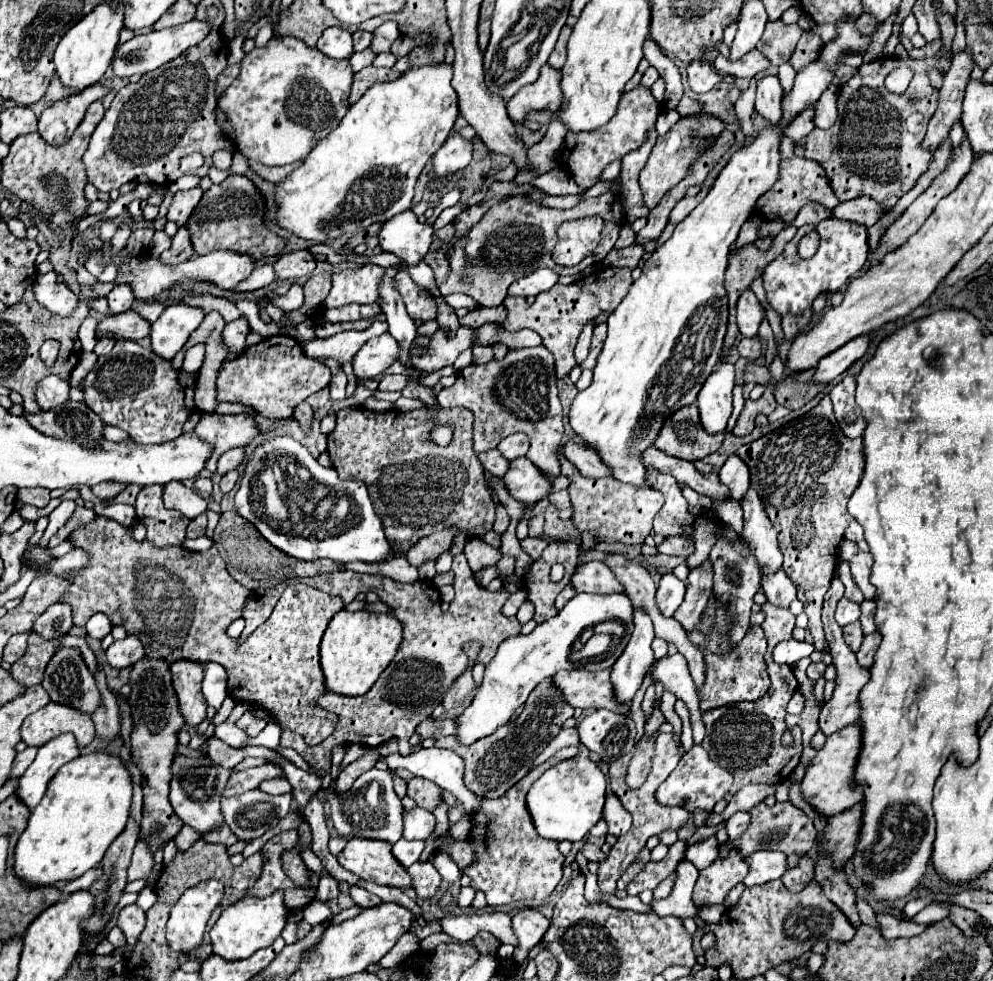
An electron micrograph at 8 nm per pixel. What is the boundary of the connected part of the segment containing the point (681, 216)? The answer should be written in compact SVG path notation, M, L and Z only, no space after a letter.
M704 188L696 196L684 197L681 199L671 211L668 223L677 225L683 221L690 211L692 211L696 205L702 202L708 191L708 188Z

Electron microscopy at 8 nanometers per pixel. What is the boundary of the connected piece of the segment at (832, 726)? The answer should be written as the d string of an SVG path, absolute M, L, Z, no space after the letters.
M836 577L826 593L826 601L824 601L824 609L822 609L822 623L824 623L824 633L826 633L826 639L828 639L828 647L830 647L830 653L832 653L832 659L834 659L834 665L838 669L838 677L836 677L836 689L834 689L834 695L828 703L824 703L822 711L820 711L820 719L818 719L818 725L820 729L826 733L826 735L832 735L836 731L840 731L842 727L850 725L850 723L856 723L860 719L860 713L862 713L862 705L860 705L860 691L862 687L870 681L870 667L862 667L856 659L856 653L844 643L842 639L842 629L840 625L836 623L834 619L834 609L836 609L836 603L844 597L844 585L842 581Z

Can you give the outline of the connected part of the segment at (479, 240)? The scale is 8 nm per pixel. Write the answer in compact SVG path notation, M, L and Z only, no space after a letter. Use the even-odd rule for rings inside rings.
M524 193L514 195L512 199L502 201L502 203L494 205L494 207L490 207L488 213L482 217L482 221L480 221L478 225L474 225L472 231L470 231L470 239L468 239L468 243L466 243L466 253L472 257L472 261L476 261L476 269L480 269L480 273L476 273L476 277L474 277L470 283L460 283L460 277L456 277L456 273L450 273L448 279L440 285L440 293L442 293L442 295L464 293L464 295L470 295L470 297L472 297L478 305L482 305L482 307L496 307L496 305L500 305L500 303L504 301L508 287L510 287L516 279L520 279L520 277L524 277L524 275L528 275L528 273L532 273L532 271L536 271L536 269L550 267L550 269L556 271L556 273L558 273L558 269L562 269L564 275L576 275L576 273L580 273L586 265L602 261L602 259L608 255L608 251L614 247L614 243L616 243L616 239L618 239L620 227L622 227L622 203L620 203L620 199L618 199L614 193L604 193L604 195L600 195L600 197L582 199L582 201L580 201L576 207L572 207L572 209L550 209L550 207L544 207L544 205L532 201L532 199L526 197ZM588 215L600 215L600 217L604 219L602 239L600 239L600 243L598 243L596 253L592 253L590 257L586 257L586 259L584 259L582 263L578 263L574 269L562 269L562 267L558 267L558 265L550 259L552 247L554 247L554 243L556 243L556 229L558 229L558 223L570 221L570 219L582 219L582 217L588 217Z

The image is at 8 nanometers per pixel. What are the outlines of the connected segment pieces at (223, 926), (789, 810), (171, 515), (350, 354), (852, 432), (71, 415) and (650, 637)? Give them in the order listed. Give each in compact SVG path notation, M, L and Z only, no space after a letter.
M274 891L268 897L244 897L222 911L218 923L212 927L210 937L214 953L226 959L246 959L258 949L270 947L280 937L288 919L288 907L284 903L284 891Z
M758 803L750 809L752 813L752 825L748 827L748 833L740 837L740 841L726 841L720 845L720 849L728 849L728 845L736 845L744 855L752 855L754 851L760 849L772 849L772 851L782 851L782 853L796 853L796 855L806 855L810 847L816 843L816 829L812 821L806 817L804 811L796 809L792 803L776 803L774 807L766 807L764 803Z
M148 485L136 499L136 515L144 523L148 541L159 548L182 546L186 538L186 519L180 511L166 509L162 501L162 485Z
M372 323L368 329L364 331L342 331L336 333L328 339L310 339L310 341L302 341L302 349L308 357L326 357L326 359L336 359L340 363L340 367L344 367L346 363L354 361L356 351L372 337L380 335L386 331L386 323Z
M846 375L828 393L834 403L834 415L840 423L840 427L844 429L846 437L860 437L866 429L866 421L862 417L862 411L854 401L854 389L856 389L856 377Z
M66 401L64 405L40 411L36 415L24 413L34 429L40 433L64 439L64 441L78 441L78 443L102 443L104 435L104 421L86 405L76 401Z
M636 609L634 613L634 633L630 637L628 647L624 653L618 657L618 661L612 667L612 689L614 689L614 699L618 705L630 705L634 695L638 693L642 679L646 671L652 667L654 651L652 651L652 641L654 641L654 627L650 617L642 611Z

